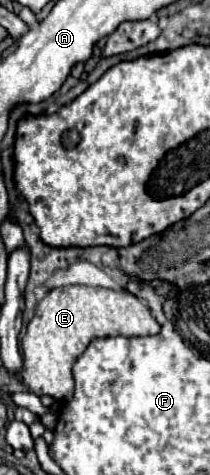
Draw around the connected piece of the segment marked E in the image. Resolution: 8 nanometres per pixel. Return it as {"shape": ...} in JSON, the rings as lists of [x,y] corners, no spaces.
{"shape":[[[67,285],[47,291],[37,303],[37,313],[27,325],[27,333],[21,339],[23,349],[23,383],[37,397],[49,395],[59,403],[67,403],[73,397],[73,373],[71,367],[77,357],[87,349],[91,339],[97,337],[143,337],[157,335],[159,323],[137,297],[129,293],[117,293],[105,287]]]}

